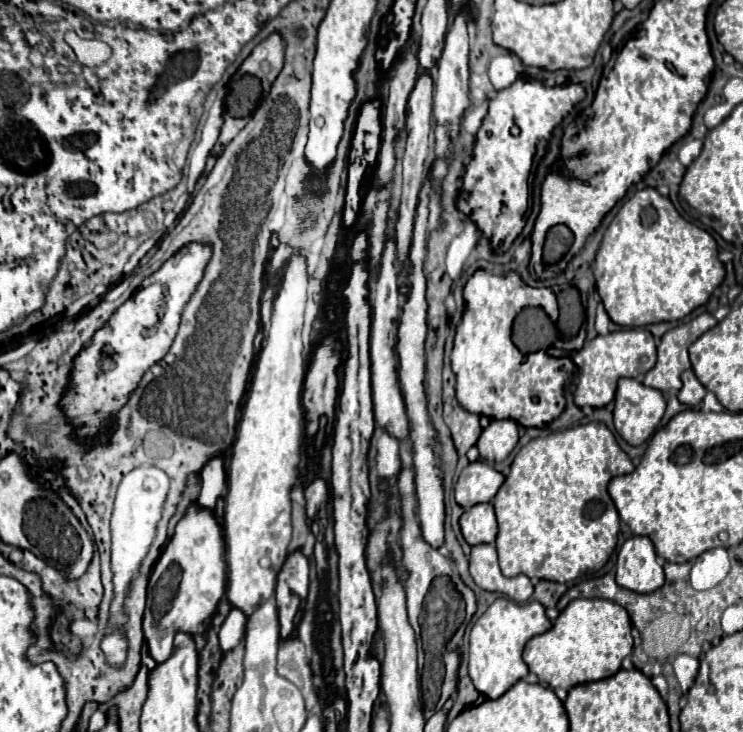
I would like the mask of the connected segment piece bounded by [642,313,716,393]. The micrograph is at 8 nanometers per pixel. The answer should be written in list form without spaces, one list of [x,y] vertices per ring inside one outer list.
[[[702,313],[696,319],[682,323],[678,327],[672,327],[664,333],[658,345],[658,361],[656,365],[644,375],[644,385],[658,389],[662,393],[674,389],[678,391],[682,387],[680,375],[682,371],[690,369],[688,359],[688,347],[708,329],[716,325],[716,319],[710,313]]]

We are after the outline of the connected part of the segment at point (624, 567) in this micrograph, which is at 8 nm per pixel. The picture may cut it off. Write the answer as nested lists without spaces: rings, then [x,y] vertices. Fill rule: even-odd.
[[[632,537],[620,547],[616,583],[636,593],[652,593],[664,585],[664,573],[648,537]]]

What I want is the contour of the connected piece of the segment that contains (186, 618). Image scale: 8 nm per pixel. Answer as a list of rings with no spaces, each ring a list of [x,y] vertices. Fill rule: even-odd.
[[[198,503],[186,507],[184,517],[176,523],[174,533],[162,555],[158,557],[150,581],[144,611],[144,639],[154,661],[162,663],[172,653],[172,639],[176,631],[196,635],[208,617],[214,615],[216,605],[226,589],[226,559],[224,539],[214,513]]]

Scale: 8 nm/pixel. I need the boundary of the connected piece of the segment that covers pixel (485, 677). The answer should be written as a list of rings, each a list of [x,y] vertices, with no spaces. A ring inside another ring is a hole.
[[[498,597],[486,613],[474,623],[470,631],[470,661],[468,675],[474,687],[488,699],[498,699],[506,693],[516,681],[528,675],[528,667],[522,661],[522,649],[528,639],[534,635],[546,633],[552,627],[550,619],[544,613],[544,607],[536,601],[516,603],[504,597]]]

